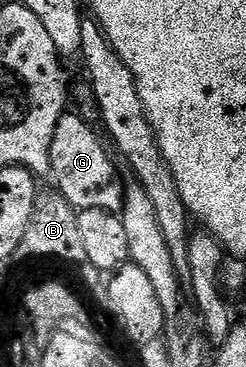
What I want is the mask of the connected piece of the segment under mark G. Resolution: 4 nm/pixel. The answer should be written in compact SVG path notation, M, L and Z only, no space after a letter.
M66 111L62 119L58 119L58 127L54 127L54 140L50 143L50 167L52 168L51 180L56 180L55 188L59 194L65 198L77 211L110 211L119 214L124 205L124 186L123 180L116 178L116 165L112 162L113 154L109 146L96 135L95 131L72 111Z

